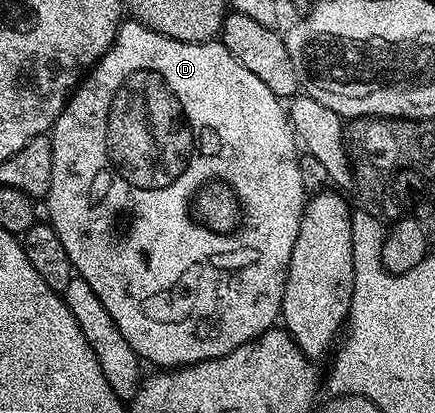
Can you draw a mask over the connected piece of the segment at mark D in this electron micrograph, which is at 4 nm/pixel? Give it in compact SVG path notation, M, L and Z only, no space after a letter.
M134 18L126 19L117 29L117 37L114 38L113 45L102 54L100 60L93 65L91 71L84 77L80 87L65 103L65 109L53 123L51 139L53 142L53 163L51 165L51 190L47 197L47 203L49 203L48 223L53 225L55 234L59 234L59 242L63 242L63 250L67 250L67 258L71 258L74 273L82 276L87 282L87 286L91 286L91 290L95 290L95 295L98 296L99 302L103 302L107 314L111 314L115 326L119 326L119 334L123 334L123 338L127 338L131 350L135 350L135 354L141 357L146 365L157 364L153 366L161 370L168 370L180 368L187 364L198 364L204 360L214 360L220 356L231 354L239 346L248 344L250 340L257 339L268 328L274 327L278 323L281 315L281 303L283 302L283 290L287 282L287 270L291 262L291 250L295 250L295 238L299 238L299 222L307 203L305 176L301 173L300 162L297 161L299 140L294 133L282 97L271 94L271 90L267 90L267 85L260 78L255 78L255 74L251 74L251 70L247 70L247 66L239 63L220 42L192 44L191 42L175 41L153 29L149 29L148 26L141 24Z

